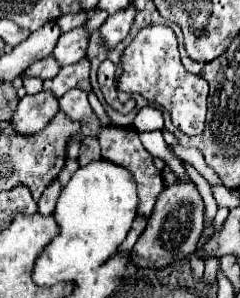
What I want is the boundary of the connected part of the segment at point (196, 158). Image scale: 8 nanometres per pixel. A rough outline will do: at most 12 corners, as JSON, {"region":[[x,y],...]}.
{"region":[[198,149],[175,151],[190,163],[211,187],[222,185],[218,175],[205,163]]}

